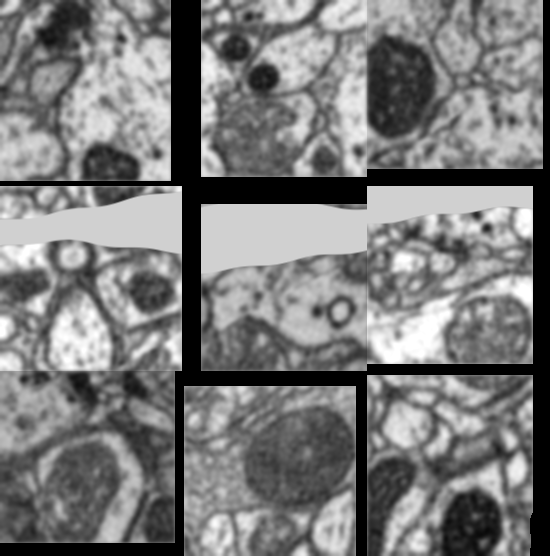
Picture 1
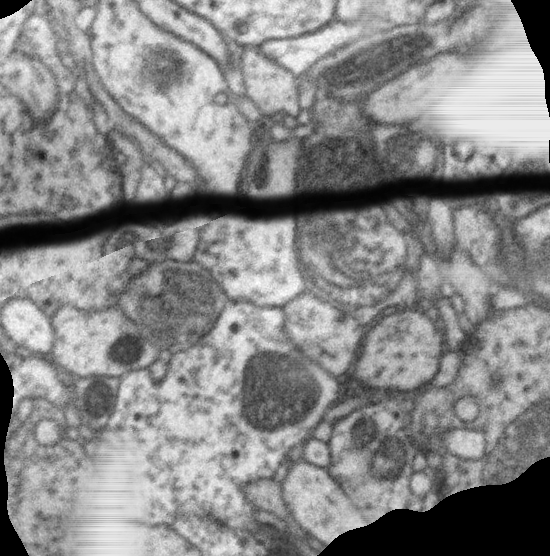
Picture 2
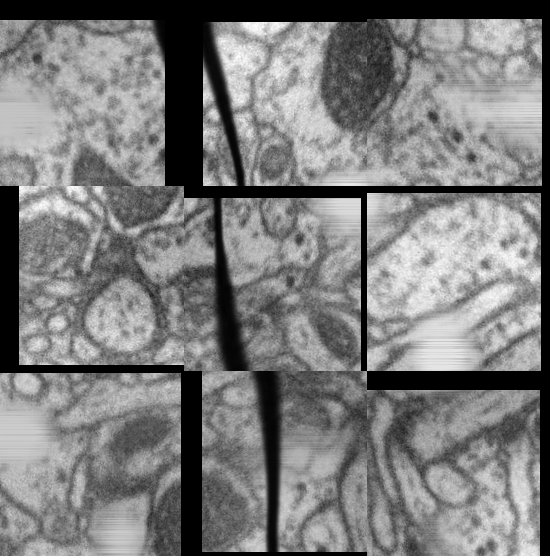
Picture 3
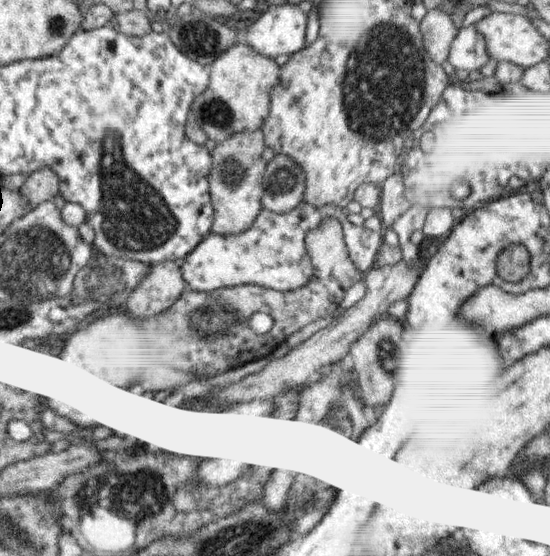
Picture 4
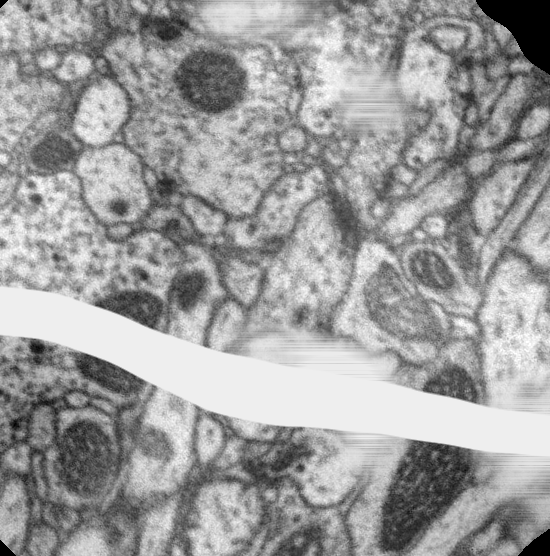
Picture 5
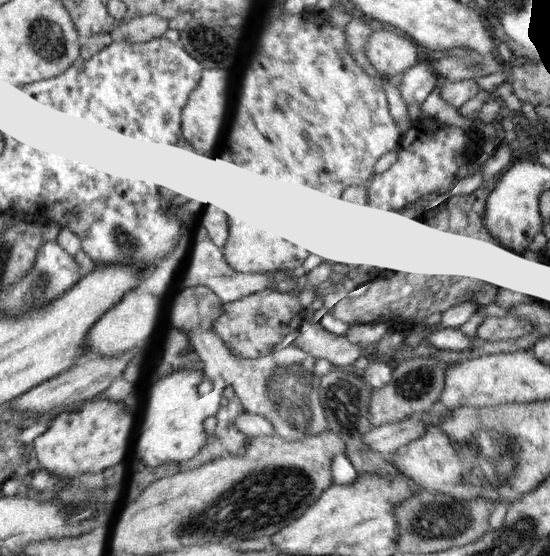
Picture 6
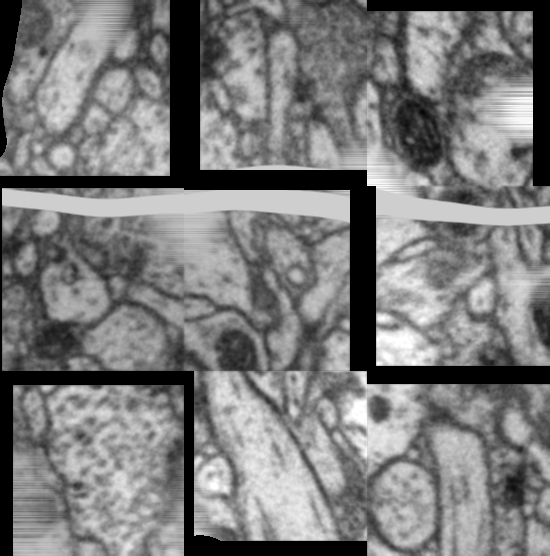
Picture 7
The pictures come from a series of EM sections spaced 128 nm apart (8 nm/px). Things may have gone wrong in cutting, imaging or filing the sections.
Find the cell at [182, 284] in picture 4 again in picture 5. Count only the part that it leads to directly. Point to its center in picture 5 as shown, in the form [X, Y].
[210, 439]

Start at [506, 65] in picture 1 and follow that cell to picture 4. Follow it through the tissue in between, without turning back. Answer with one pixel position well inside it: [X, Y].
[469, 53]

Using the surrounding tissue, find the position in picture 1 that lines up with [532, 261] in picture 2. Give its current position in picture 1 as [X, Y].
[94, 471]

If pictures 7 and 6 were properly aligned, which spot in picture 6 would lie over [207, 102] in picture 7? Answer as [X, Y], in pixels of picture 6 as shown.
[376, 144]

